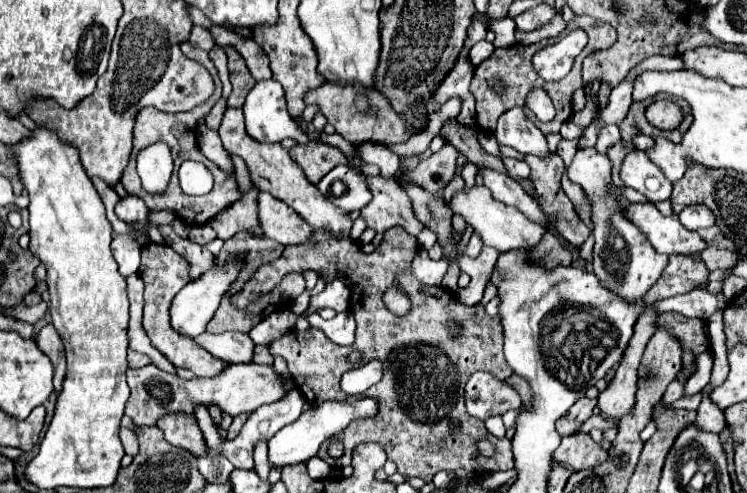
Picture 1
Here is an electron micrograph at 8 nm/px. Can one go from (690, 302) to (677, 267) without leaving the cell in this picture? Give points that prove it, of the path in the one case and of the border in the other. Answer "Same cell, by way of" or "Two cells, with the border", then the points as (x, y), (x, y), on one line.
Two cells, with the border (652, 305), (662, 299), (683, 295), (688, 291), (692, 292), (692, 289), (704, 286)

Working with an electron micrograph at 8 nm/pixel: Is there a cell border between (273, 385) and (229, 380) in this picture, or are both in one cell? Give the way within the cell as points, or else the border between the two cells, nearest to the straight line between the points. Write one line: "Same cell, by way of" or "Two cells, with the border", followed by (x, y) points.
Same cell, by way of (251, 378)

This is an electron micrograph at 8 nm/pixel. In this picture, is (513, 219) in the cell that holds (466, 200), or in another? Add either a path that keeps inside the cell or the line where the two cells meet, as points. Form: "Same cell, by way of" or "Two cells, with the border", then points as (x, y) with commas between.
Same cell, by way of (489, 210)

